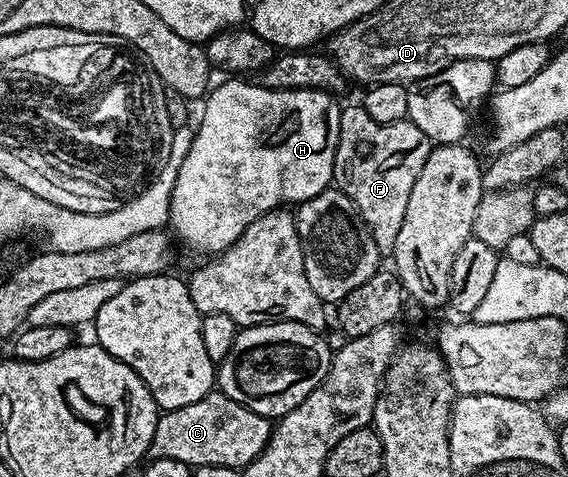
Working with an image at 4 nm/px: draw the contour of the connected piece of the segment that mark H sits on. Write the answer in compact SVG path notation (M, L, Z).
M225 80L222 86L214 85L208 91L204 99L205 111L201 114L201 123L196 123L193 143L179 168L179 176L175 176L175 188L171 192L171 208L169 209L169 226L172 233L179 236L180 240L197 252L218 254L226 250L235 242L254 222L260 214L269 210L284 207L285 202L300 204L319 196L319 192L330 189L333 182L333 165L335 164L335 152L339 144L339 120L341 119L342 103L337 103L332 93L327 90L268 90L260 84L244 86L241 80Z

